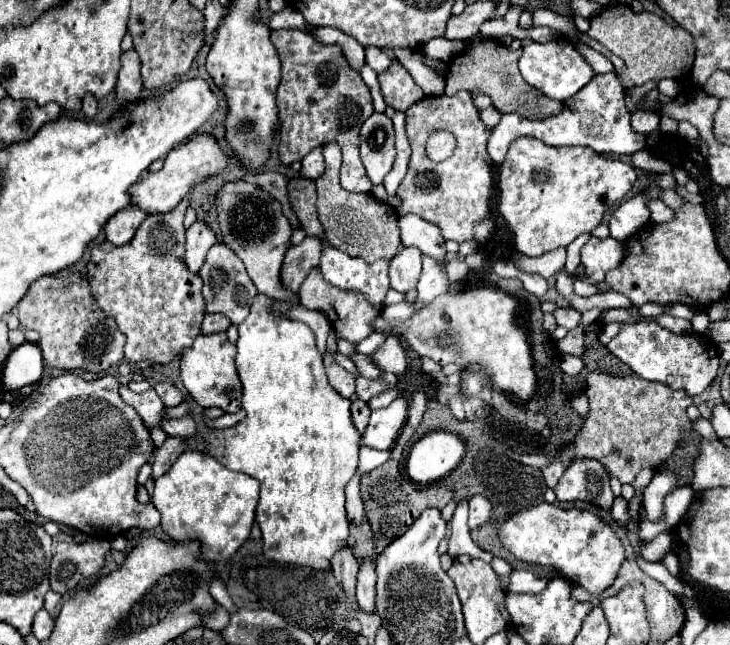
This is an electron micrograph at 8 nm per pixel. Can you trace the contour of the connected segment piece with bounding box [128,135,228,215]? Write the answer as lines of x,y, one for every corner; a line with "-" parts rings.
200,135
200,137
192,137
186,143
176,145
166,161
164,167
158,173
148,173
144,179
138,181
138,185
132,185
132,189
128,189
130,195
130,203
138,209
142,209
148,215
154,213
168,213
172,211
204,177
210,175
218,175
224,167
226,167
228,159
224,157
220,145
208,137
208,135

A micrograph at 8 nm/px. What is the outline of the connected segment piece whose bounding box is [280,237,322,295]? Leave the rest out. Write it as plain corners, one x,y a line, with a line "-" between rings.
306,237
300,245
290,247
288,253
284,255
284,265
280,269
282,285
298,295
298,289
310,269
316,269
320,263
320,253
322,253
322,243
318,237

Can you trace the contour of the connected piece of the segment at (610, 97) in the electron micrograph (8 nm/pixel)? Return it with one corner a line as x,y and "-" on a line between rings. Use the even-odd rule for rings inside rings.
604,73
592,77
576,97
570,97
564,101
562,113
548,117
544,121
530,121
520,117
518,113
504,113
500,123
494,127
490,139
488,139
488,153
496,165
502,163
506,157
506,149
510,143
518,137
530,135
536,137
550,147
564,147
564,145
584,145
594,149
596,153
614,153
614,155
632,155
646,145
646,135
632,131
630,127
630,111
626,107
626,91
620,85
618,77
614,73

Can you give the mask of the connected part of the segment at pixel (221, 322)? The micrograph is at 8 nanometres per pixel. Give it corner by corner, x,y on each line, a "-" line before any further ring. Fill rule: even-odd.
204,315
202,333
204,333
204,335
212,335
212,333
228,331
230,325
232,325
232,323
230,323
228,317
224,317
224,315

